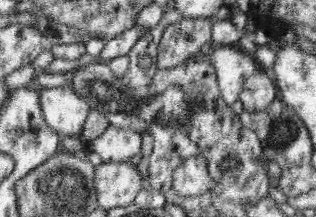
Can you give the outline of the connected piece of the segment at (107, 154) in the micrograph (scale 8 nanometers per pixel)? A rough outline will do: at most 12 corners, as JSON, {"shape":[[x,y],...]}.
{"shape":[[110,124],[92,143],[102,162],[129,162],[140,133]]}

